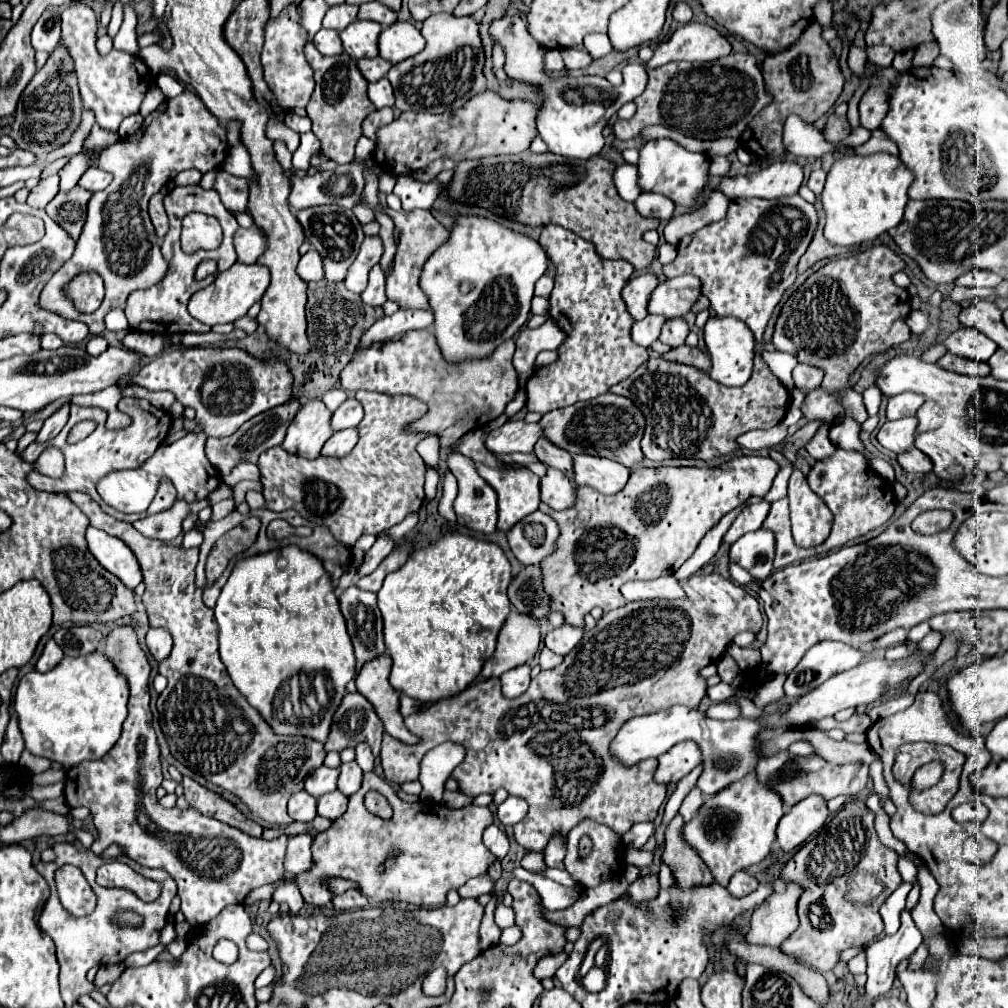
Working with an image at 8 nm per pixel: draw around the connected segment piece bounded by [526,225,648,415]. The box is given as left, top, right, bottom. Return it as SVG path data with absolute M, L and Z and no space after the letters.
M548 225L542 229L540 245L544 247L550 263L554 265L554 291L550 295L550 317L552 321L564 331L566 339L558 347L558 361L550 363L546 367L536 369L536 373L526 383L526 407L528 411L536 413L548 413L552 409L568 407L578 401L590 401L602 393L606 393L612 385L624 381L630 377L646 359L648 351L630 339L630 327L632 319L626 311L626 305L620 297L620 291L628 283L630 275L634 273L634 267L628 261L606 261L600 259L592 247L590 241L582 239L580 235L574 235L572 231L560 227L560 225Z

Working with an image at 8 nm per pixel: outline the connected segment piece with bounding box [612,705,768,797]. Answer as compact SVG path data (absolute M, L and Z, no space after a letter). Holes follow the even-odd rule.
M674 705L666 711L642 715L624 723L616 739L612 741L612 753L616 755L616 759L620 759L620 763L634 765L648 757L660 757L680 741L694 741L702 751L702 765L704 765L704 771L700 773L696 785L706 797L712 797L722 789L726 789L728 785L742 779L744 775L748 775L758 765L758 761L762 759L760 737L764 731L768 731L768 727L764 727L756 719L740 717L732 721L716 721L706 717L706 713L698 709ZM728 759L732 759L732 767L726 767L724 761Z

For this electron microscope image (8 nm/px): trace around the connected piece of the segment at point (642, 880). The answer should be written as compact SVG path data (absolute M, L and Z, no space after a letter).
M650 873L650 875L642 875L638 877L630 887L628 887L628 897L634 903L644 903L648 899L654 899L658 895L658 873Z

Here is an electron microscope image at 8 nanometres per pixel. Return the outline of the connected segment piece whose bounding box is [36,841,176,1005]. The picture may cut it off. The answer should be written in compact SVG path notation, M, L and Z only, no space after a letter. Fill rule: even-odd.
M56 841L52 845L54 853L56 853L56 861L54 863L38 863L36 869L44 875L44 879L48 881L50 889L52 889L52 895L40 915L40 927L44 933L48 933L54 943L56 943L56 957L58 957L58 963L60 963L60 993L62 993L62 999L66 1005L74 1005L76 999L80 995L90 995L90 991L94 989L94 985L86 979L86 973L94 967L94 965L112 965L112 963L122 963L128 955L136 953L136 951L144 951L144 949L150 949L154 945L158 945L160 941L160 931L164 929L166 925L166 915L168 915L168 907L170 907L170 901L172 897L176 895L176 883L174 879L164 871L164 869L148 869L148 867L140 867L138 863L132 863L128 857L120 855L118 861L120 863L126 863L130 865L132 869L138 869L138 873L142 873L144 877L148 879L154 879L162 885L162 895L154 901L154 903L144 903L140 901L132 891L128 889L108 889L108 887L100 887L96 883L96 869L106 863L104 857L92 853L90 849L76 849L72 843L68 841ZM62 865L76 865L86 881L90 883L92 891L96 893L96 909L86 915L86 917L72 917L68 915L68 911L62 907L62 903L56 899L56 883L54 883L54 873L56 869L60 869ZM126 909L132 909L132 911L138 911L146 923L138 929L120 929L116 925L112 925L112 915L116 911L126 911Z

